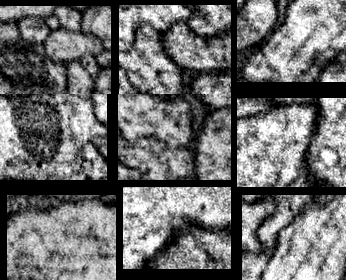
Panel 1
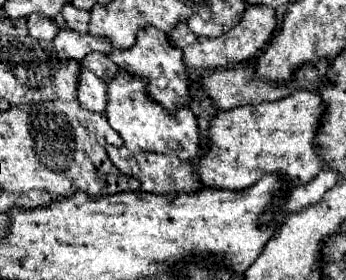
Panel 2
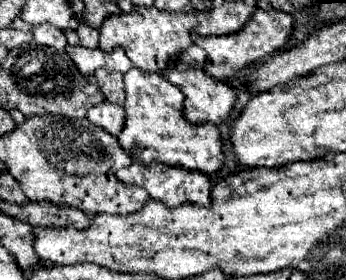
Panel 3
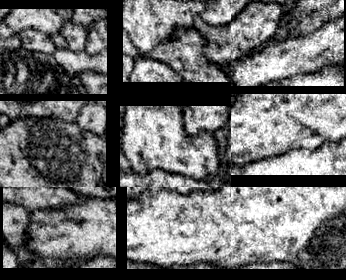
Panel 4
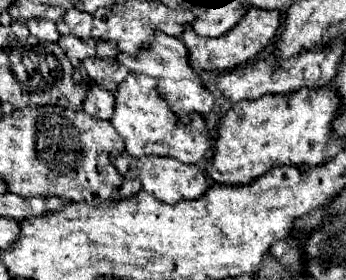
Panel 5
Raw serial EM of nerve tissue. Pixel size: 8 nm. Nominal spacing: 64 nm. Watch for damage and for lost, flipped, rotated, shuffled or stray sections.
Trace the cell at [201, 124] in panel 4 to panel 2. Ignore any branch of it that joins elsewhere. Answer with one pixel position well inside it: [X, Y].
[156, 57]

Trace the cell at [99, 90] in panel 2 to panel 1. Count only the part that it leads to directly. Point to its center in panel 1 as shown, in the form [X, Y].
[80, 86]

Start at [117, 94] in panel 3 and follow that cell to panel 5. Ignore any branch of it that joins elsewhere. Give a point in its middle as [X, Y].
[108, 73]

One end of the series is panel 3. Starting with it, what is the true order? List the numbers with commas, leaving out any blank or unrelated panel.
3, 4, 5, 2, 1

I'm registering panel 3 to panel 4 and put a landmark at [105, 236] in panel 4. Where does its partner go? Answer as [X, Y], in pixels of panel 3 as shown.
[102, 248]

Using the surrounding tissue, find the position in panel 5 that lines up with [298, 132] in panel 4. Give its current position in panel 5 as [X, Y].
[298, 144]

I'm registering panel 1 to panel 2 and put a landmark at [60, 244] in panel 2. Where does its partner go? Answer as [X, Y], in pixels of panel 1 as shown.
[67, 252]

